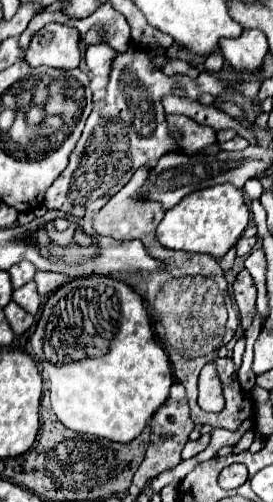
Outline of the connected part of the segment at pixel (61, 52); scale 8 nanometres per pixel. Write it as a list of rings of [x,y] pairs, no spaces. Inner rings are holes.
[[[62,23],[44,25],[26,49],[26,63],[30,67],[46,65],[56,69],[74,69],[82,59],[78,41],[80,35],[74,27]]]

